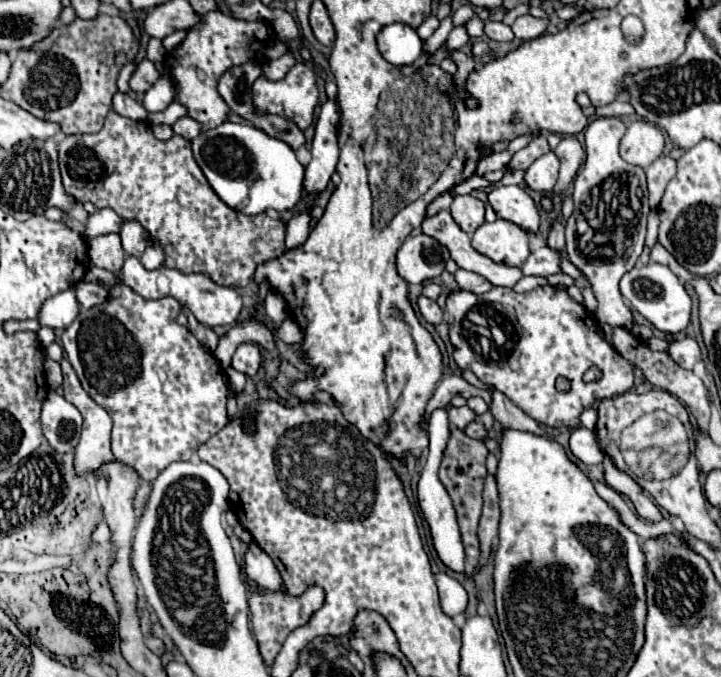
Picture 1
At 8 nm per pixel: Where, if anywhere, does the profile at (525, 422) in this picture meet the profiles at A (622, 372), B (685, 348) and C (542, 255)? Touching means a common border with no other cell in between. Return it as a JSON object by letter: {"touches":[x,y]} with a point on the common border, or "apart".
{"A":{"touches":[516,405]},"B":"apart","C":"apart"}

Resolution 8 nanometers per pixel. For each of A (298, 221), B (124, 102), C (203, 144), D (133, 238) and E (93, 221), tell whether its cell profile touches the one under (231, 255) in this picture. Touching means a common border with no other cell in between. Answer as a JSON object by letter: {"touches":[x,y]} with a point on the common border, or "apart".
{"A":{"touches":[284,238]},"B":{"touches":[127,117]},"C":{"touches":[215,191]},"D":{"touches":[140,226]},"E":{"touches":[113,211]}}

